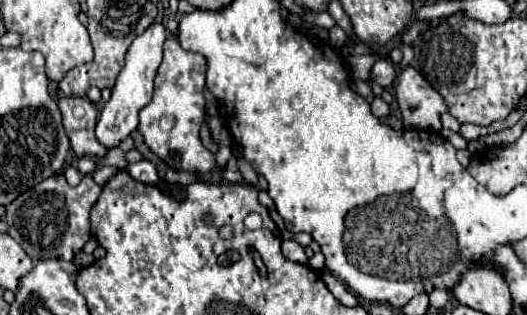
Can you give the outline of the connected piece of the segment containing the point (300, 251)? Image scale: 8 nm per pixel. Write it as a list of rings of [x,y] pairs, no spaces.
[[[284,240],[282,242],[282,250],[284,250],[284,256],[292,262],[298,262],[298,264],[308,264],[308,256],[304,254],[304,248],[294,242],[294,240]]]

